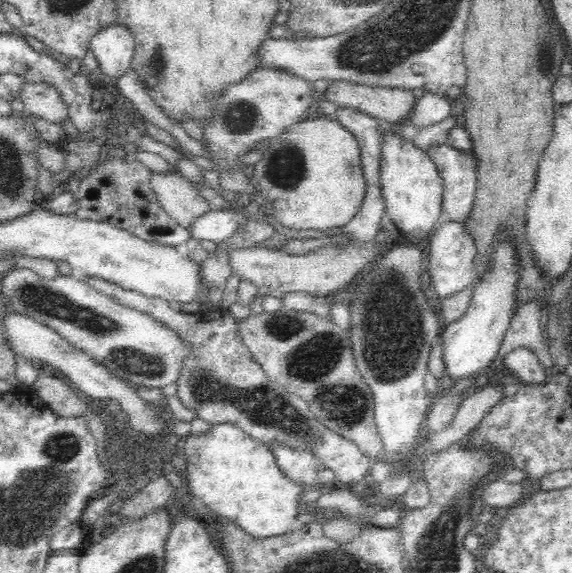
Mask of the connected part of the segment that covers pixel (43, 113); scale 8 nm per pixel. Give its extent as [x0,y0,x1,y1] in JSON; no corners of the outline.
[23,82,67,124]

